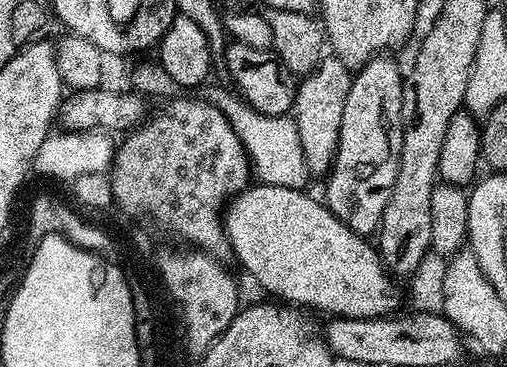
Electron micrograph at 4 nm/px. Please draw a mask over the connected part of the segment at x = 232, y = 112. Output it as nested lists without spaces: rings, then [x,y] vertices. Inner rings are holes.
[[[206,86],[203,98],[208,103],[214,103],[231,121],[231,129],[239,137],[246,155],[249,157],[249,165],[254,176],[257,175],[262,184],[271,187],[296,187],[304,188],[305,182],[311,179],[309,166],[303,157],[303,145],[299,145],[299,129],[288,114],[264,115],[259,113],[256,107],[249,106],[238,94],[232,90],[227,91],[223,87]],[[206,90],[206,91],[205,91]],[[233,94],[233,95],[232,95]]]

